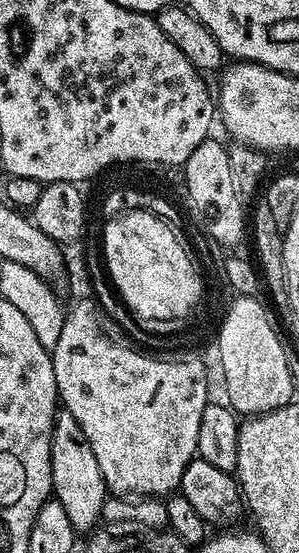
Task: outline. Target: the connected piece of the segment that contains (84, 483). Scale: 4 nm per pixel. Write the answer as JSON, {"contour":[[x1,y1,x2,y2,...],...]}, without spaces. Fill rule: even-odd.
{"contour":[[64,410,58,411,57,421,53,424,51,478,52,495,59,502,59,506,67,510,67,518,71,518,74,533,92,533,101,519,107,489,103,482,103,474,99,474,99,462,95,462,95,454,91,454,87,434,83,434,83,426,79,426,79,422,75,422,75,418,71,418,71,414]]}

